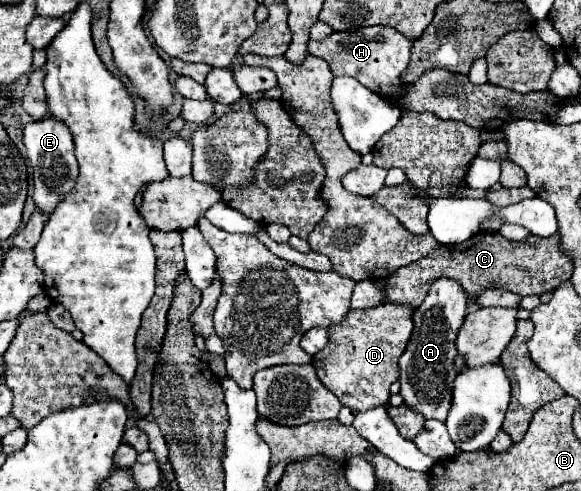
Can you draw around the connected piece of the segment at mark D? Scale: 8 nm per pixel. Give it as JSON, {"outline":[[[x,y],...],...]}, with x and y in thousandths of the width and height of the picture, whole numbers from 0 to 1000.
{"outline":[[[657,613],[640,629],[599,633],[585,662],[565,666],[565,703],[537,727],[547,772],[585,813],[589,825],[609,837],[633,837],[651,825],[664,825],[671,813],[671,784],[685,776],[685,731],[699,711],[706,678],[713,670],[709,621],[682,621]]]}

